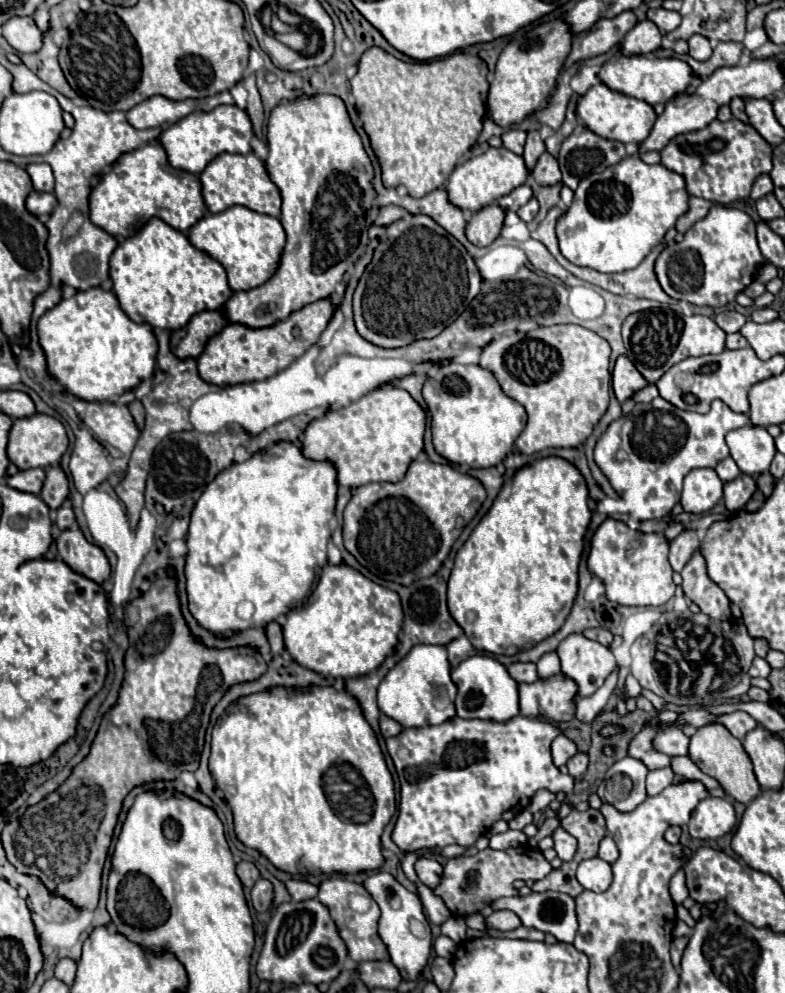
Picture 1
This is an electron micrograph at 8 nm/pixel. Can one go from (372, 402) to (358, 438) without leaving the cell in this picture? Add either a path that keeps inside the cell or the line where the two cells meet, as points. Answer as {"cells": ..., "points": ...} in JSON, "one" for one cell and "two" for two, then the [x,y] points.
{"cells":"one","points":[[371,415],[358,435]]}

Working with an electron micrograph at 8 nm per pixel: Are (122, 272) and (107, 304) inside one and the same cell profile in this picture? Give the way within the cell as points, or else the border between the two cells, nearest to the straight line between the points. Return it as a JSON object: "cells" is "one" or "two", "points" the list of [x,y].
{"cells":"two","points":[[109,289],[116,295],[120,308],[134,322],[150,324],[155,331]]}

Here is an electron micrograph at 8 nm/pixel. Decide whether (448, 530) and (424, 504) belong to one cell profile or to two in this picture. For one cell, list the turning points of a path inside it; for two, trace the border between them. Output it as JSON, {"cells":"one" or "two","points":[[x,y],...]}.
{"cells":"one","points":[[438,517]]}

